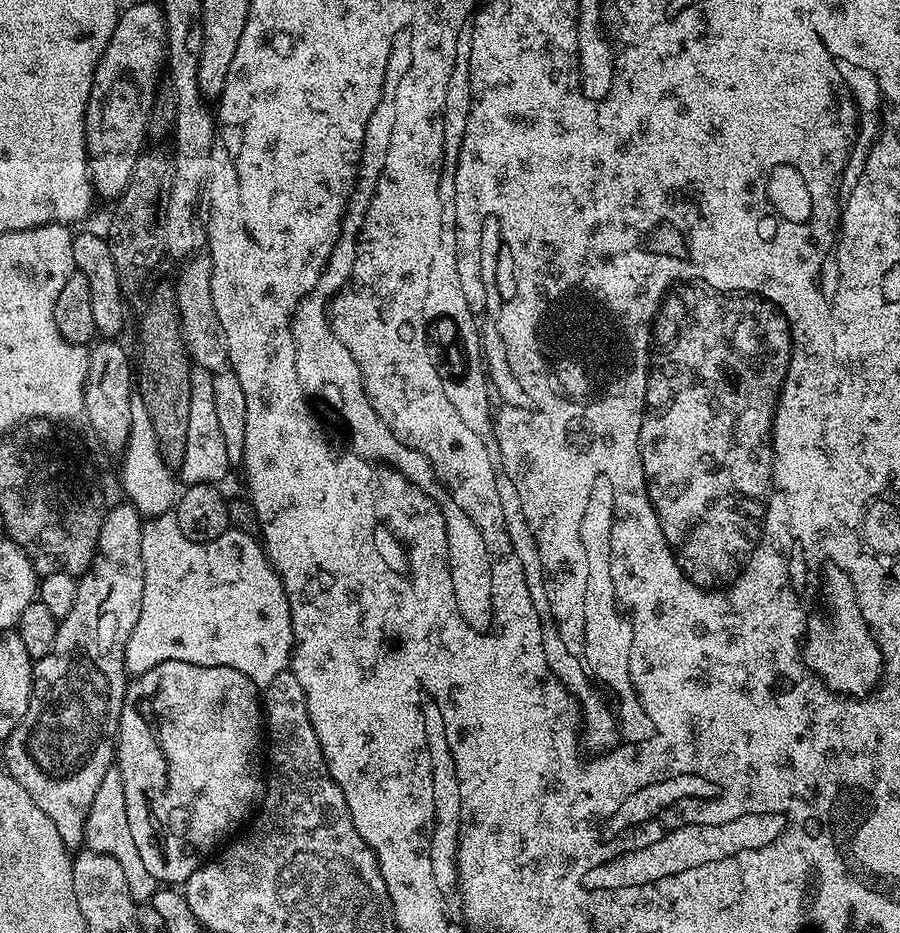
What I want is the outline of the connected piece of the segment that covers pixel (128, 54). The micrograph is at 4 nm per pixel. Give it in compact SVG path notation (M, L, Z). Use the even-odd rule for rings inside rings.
M159 3L132 4L123 9L116 17L114 34L110 34L110 42L94 70L94 82L90 90L90 98L86 106L84 133L86 134L86 150L88 151L88 172L92 175L92 187L95 195L109 202L119 200L130 182L130 174L134 174L134 166L146 144L148 131L148 115L152 113L158 81L166 64L168 31L164 25L164 10Z

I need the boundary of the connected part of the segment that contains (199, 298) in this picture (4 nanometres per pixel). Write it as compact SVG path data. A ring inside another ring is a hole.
M197 254L185 264L188 265L181 270L180 277L174 280L176 301L180 311L180 333L184 345L188 348L188 354L192 357L193 365L215 374L227 369L229 362L226 338L220 331L218 314L214 314L214 294L210 294L212 257L207 254Z

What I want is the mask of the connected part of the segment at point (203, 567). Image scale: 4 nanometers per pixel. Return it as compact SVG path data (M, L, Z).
M167 512L161 516L153 516L145 519L142 524L142 566L144 567L144 585L142 586L142 614L138 614L138 622L134 622L134 631L130 634L130 638L126 642L126 654L124 655L124 667L133 677L142 675L146 670L150 670L154 666L158 666L162 662L170 662L177 660L178 662L190 662L198 666L230 666L234 670L238 670L242 674L246 674L246 678L250 678L250 682L254 682L257 689L263 690L267 688L270 682L274 682L274 677L283 672L289 671L290 661L292 658L292 619L290 618L290 602L286 598L286 590L282 586L282 582L278 578L278 574L272 569L272 564L268 560L268 553L265 552L263 543L255 535L235 530L223 532L217 540L211 540L203 544L202 542L194 542L190 538L186 538L186 534L182 534L182 530L178 526L175 515Z

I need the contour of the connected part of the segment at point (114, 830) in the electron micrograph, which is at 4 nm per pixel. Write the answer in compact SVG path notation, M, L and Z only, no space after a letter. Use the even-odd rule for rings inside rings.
M113 766L94 793L94 802L90 805L90 814L86 814L86 834L84 844L90 850L110 854L118 866L122 866L122 875L126 878L126 886L130 886L130 894L137 902L151 901L156 893L158 881L150 870L146 870L142 857L138 855L138 846L134 846L134 837L130 834L130 818L126 818L126 790L122 786L122 774Z

